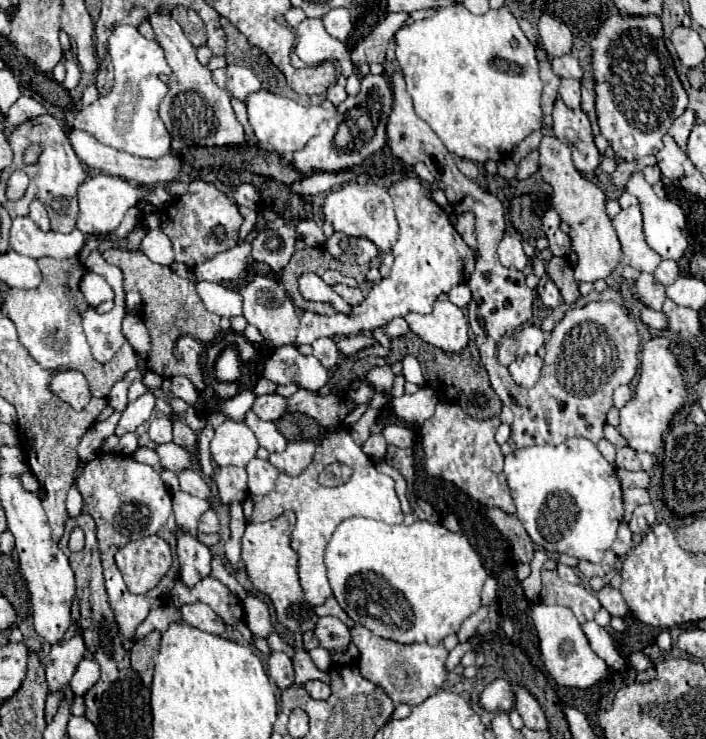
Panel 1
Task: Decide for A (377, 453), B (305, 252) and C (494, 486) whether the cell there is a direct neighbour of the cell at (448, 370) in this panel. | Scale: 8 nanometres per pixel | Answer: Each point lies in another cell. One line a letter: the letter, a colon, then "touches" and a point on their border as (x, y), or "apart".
A: apart
B: apart
C: touches (471, 416)

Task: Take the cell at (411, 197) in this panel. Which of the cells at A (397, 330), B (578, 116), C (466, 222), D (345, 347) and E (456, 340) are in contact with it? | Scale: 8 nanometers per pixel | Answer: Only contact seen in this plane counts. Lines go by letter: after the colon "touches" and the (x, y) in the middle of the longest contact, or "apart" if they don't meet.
A: touches (393, 318)
B: apart
C: touches (465, 242)
D: touches (350, 334)
E: touches (422, 313)

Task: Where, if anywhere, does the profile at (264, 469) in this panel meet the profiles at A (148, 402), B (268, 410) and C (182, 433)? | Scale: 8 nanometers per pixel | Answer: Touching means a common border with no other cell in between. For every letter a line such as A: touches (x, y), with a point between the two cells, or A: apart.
A: apart
B: apart
C: apart

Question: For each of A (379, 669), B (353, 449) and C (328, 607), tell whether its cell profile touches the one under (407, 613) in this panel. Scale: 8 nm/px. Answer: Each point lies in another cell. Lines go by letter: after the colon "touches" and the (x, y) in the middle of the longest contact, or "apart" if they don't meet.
A: touches (393, 639)
B: touches (331, 538)
C: touches (343, 609)

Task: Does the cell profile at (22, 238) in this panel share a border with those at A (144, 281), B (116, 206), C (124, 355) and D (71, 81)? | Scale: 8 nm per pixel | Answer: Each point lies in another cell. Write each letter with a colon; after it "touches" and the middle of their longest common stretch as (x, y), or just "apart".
A: apart
B: touches (80, 231)
C: touches (58, 258)
D: apart

